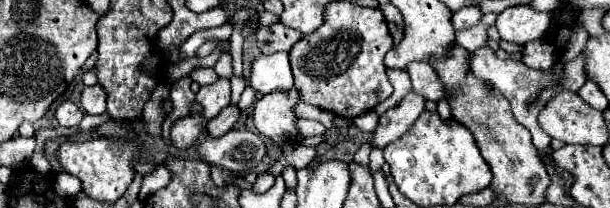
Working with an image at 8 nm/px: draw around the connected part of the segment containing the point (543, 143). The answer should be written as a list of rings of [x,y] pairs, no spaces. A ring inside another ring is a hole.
[[[583,26],[575,28],[575,30],[573,30],[573,36],[569,38],[567,50],[559,56],[559,60],[555,60],[555,64],[553,64],[549,70],[535,70],[535,68],[529,68],[529,66],[525,66],[523,62],[517,62],[517,60],[499,60],[491,48],[479,48],[479,50],[475,50],[475,58],[473,58],[473,62],[471,62],[471,72],[473,72],[479,80],[483,80],[485,84],[489,84],[497,94],[501,94],[501,96],[511,104],[511,110],[513,110],[515,120],[531,132],[531,140],[533,140],[535,148],[537,148],[541,154],[545,154],[545,152],[549,150],[551,138],[549,138],[549,136],[543,132],[543,128],[539,126],[537,116],[541,114],[543,106],[535,106],[535,102],[537,102],[541,90],[545,90],[547,86],[551,86],[553,76],[559,74],[559,72],[563,70],[563,66],[565,66],[569,60],[573,60],[573,58],[583,50],[587,38],[589,38],[589,34],[587,34],[587,30],[585,30]]]

